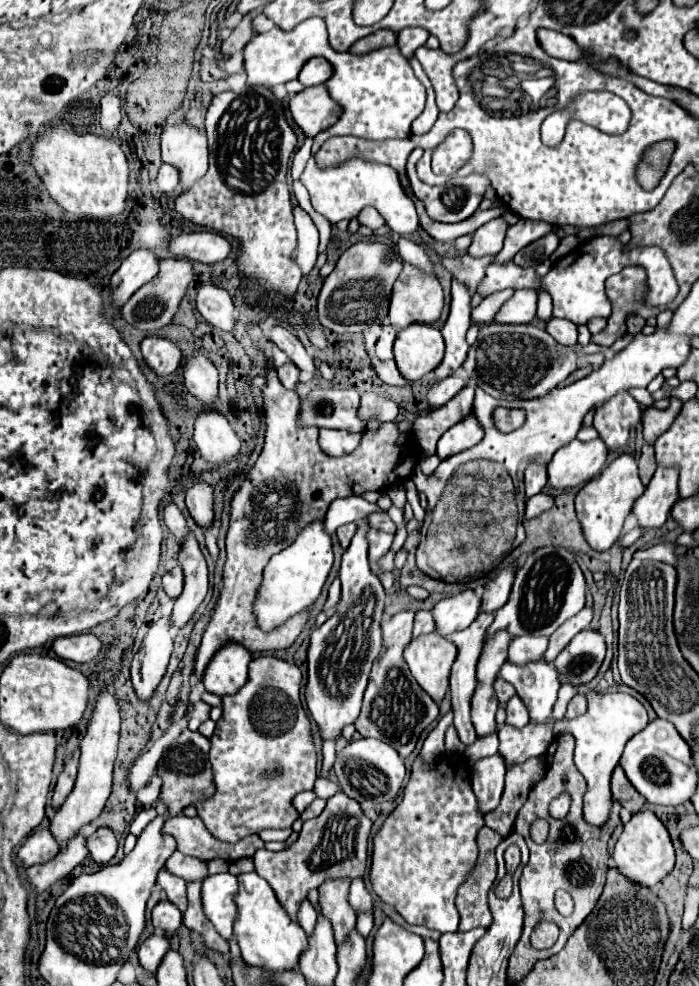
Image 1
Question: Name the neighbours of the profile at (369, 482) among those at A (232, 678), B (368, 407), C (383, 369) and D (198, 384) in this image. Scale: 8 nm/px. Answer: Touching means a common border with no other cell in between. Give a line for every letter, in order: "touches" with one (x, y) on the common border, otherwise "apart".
A: touches (218, 649)
B: touches (387, 421)
C: apart
D: apart

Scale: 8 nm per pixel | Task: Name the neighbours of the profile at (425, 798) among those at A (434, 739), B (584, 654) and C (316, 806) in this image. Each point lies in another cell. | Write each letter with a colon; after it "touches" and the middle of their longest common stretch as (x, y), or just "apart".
A: touches (434, 762)
B: apart
C: apart

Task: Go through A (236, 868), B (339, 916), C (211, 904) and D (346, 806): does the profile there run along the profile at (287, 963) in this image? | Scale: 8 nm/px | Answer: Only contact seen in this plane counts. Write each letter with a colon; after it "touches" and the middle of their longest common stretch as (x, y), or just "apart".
A: touches (246, 872)
B: apart
C: touches (235, 905)
D: touches (275, 894)

